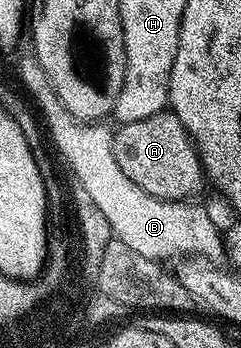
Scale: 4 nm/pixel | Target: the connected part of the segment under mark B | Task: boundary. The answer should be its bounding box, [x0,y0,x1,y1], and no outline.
[18,47,225,262]

